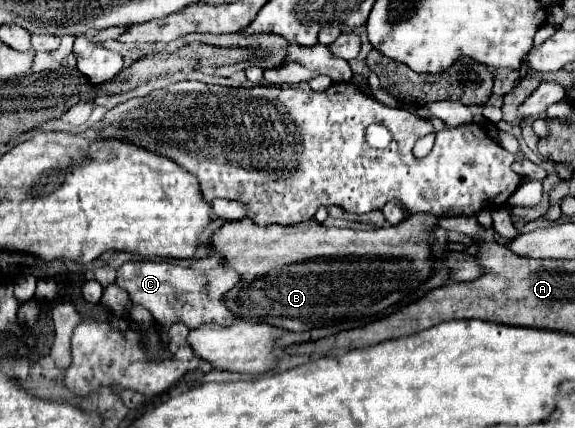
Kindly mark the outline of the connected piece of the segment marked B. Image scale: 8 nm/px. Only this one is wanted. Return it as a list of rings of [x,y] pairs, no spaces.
[[[250,218],[226,222],[212,238],[212,246],[216,254],[222,254],[228,260],[228,266],[240,274],[240,286],[236,284],[226,296],[226,306],[234,312],[234,316],[266,322],[286,330],[312,330],[322,326],[338,326],[338,324],[358,324],[364,326],[368,322],[376,322],[386,314],[402,310],[410,306],[414,300],[420,300],[430,290],[436,290],[448,282],[452,282],[446,264],[438,264],[432,256],[432,240],[428,228],[418,228],[420,232],[410,236],[406,242],[388,244],[382,238],[382,230],[348,230],[348,228],[328,228],[324,224],[316,224],[316,220],[300,222],[296,226],[280,226],[268,224],[260,226]]]

